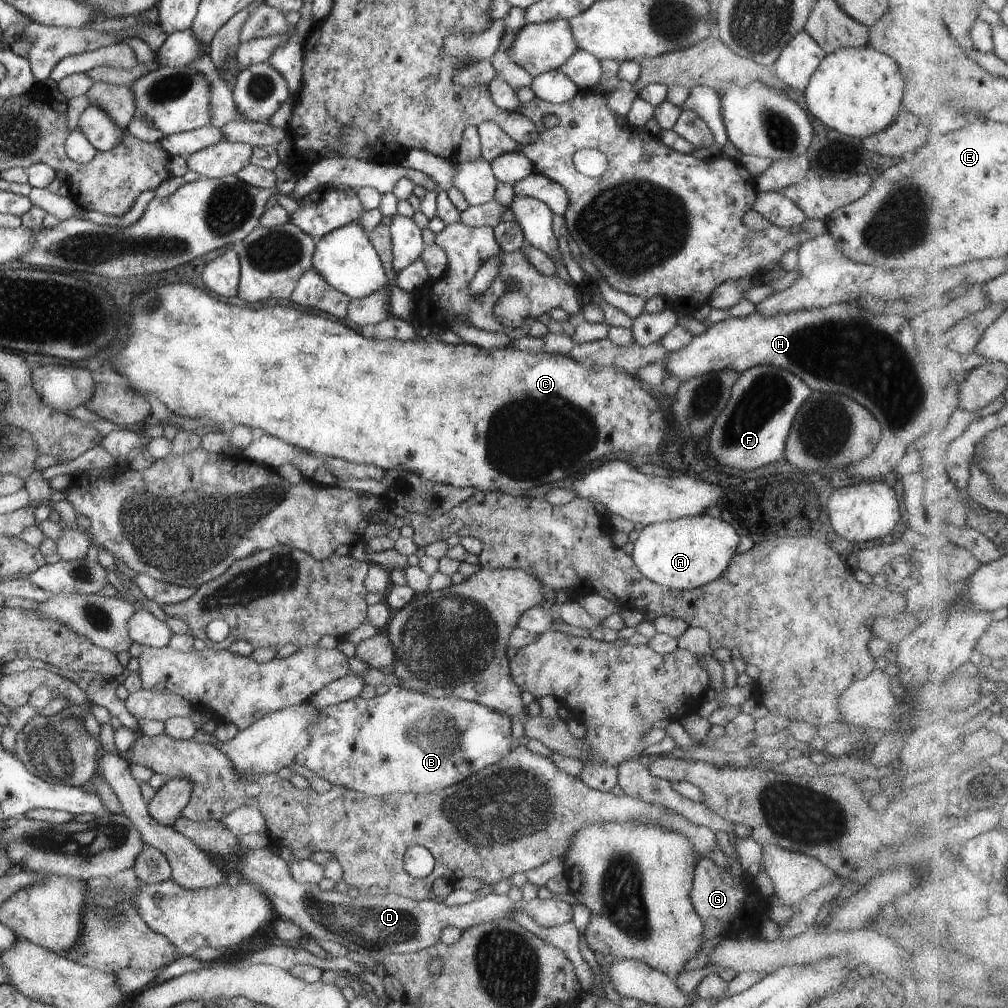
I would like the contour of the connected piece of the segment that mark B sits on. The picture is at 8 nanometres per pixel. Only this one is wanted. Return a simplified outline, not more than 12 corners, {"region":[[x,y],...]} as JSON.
{"region":[[392,686],[319,709],[294,762],[371,796],[499,762],[510,717]]}

